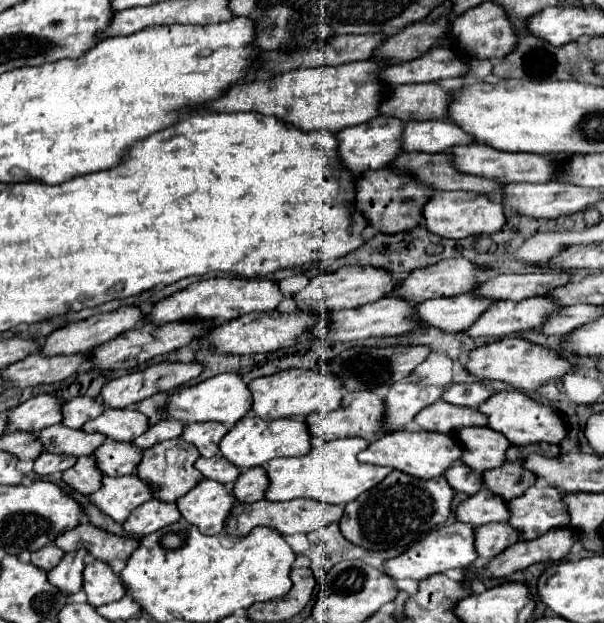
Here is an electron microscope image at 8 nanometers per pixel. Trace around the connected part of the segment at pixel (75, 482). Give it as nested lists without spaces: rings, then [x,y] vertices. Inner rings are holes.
[[[79,457],[77,463],[63,473],[63,481],[83,495],[91,495],[93,491],[97,491],[101,485],[101,477],[101,471],[93,467],[93,459],[89,457]]]

